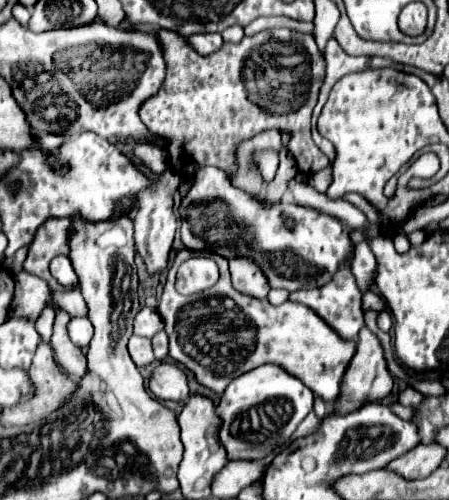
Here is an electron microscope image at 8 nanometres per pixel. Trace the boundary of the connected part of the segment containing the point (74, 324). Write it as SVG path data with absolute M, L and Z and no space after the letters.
M73 318L69 322L69 338L77 344L77 346L89 346L91 338L93 338L93 328L89 318Z

